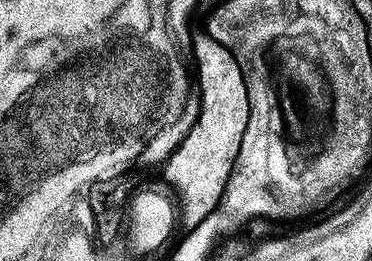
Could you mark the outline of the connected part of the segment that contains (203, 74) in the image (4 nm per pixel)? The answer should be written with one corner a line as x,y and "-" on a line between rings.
207,33
197,34
192,41
192,63
200,112
187,137
163,166
165,181
181,193
180,201
178,197
178,221
183,229
196,226
197,221
201,221
220,201
250,126
252,112
251,90
229,46
218,43

